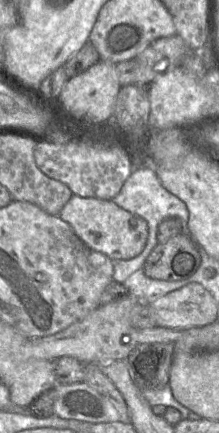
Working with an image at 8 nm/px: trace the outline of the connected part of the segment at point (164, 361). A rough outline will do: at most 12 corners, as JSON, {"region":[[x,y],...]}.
{"region":[[174,343],[136,346],[126,361],[139,389],[166,386]]}

